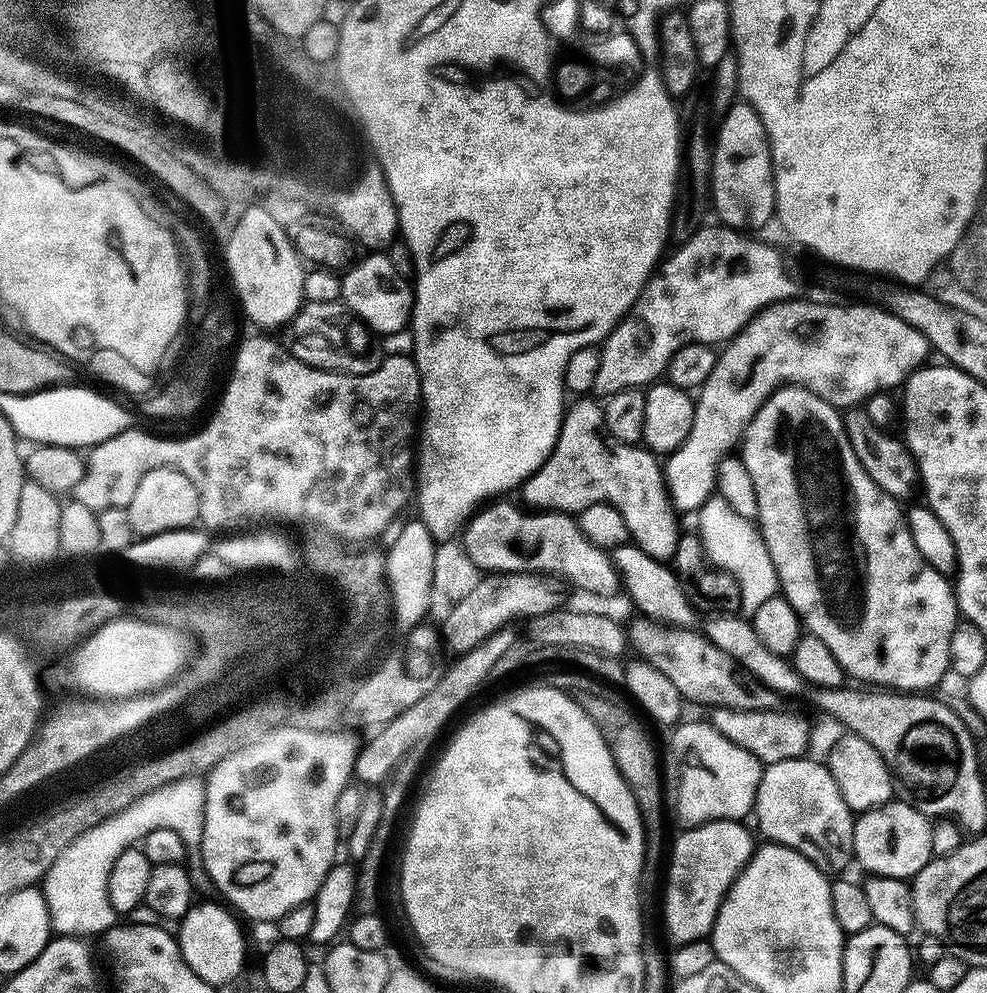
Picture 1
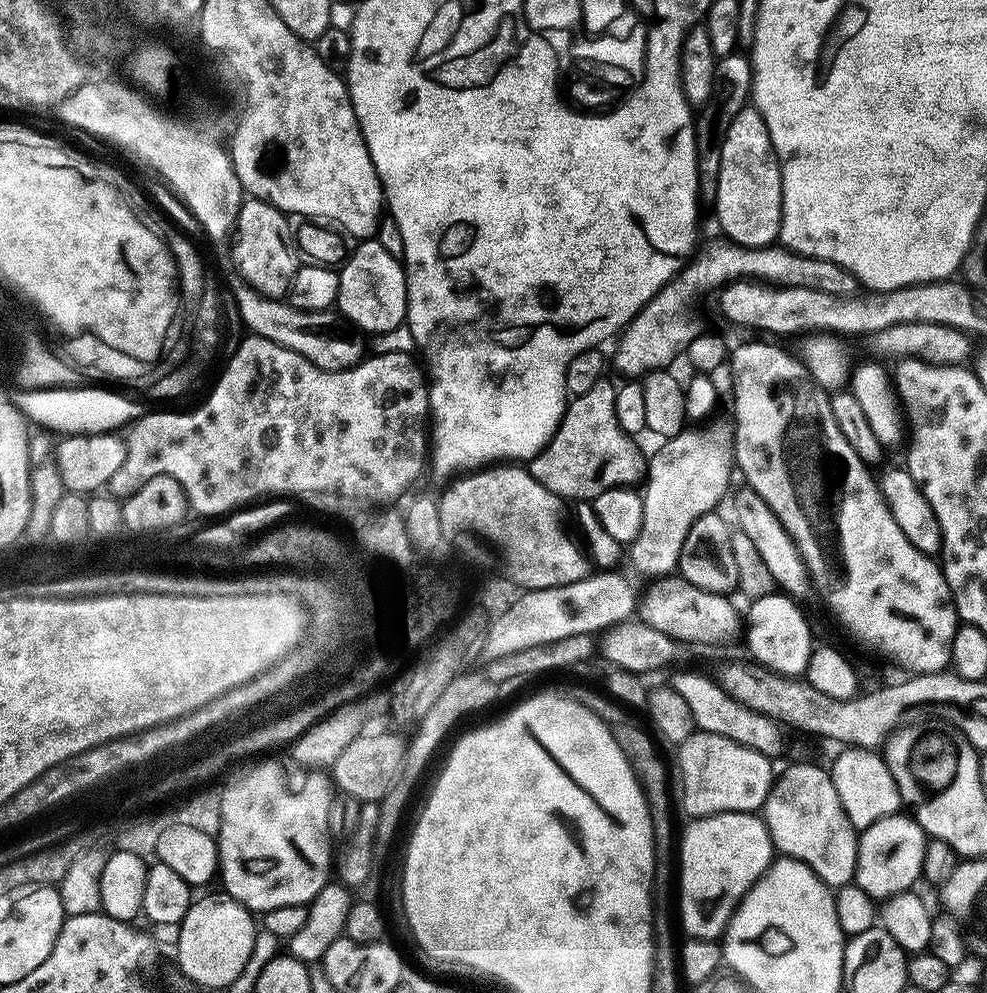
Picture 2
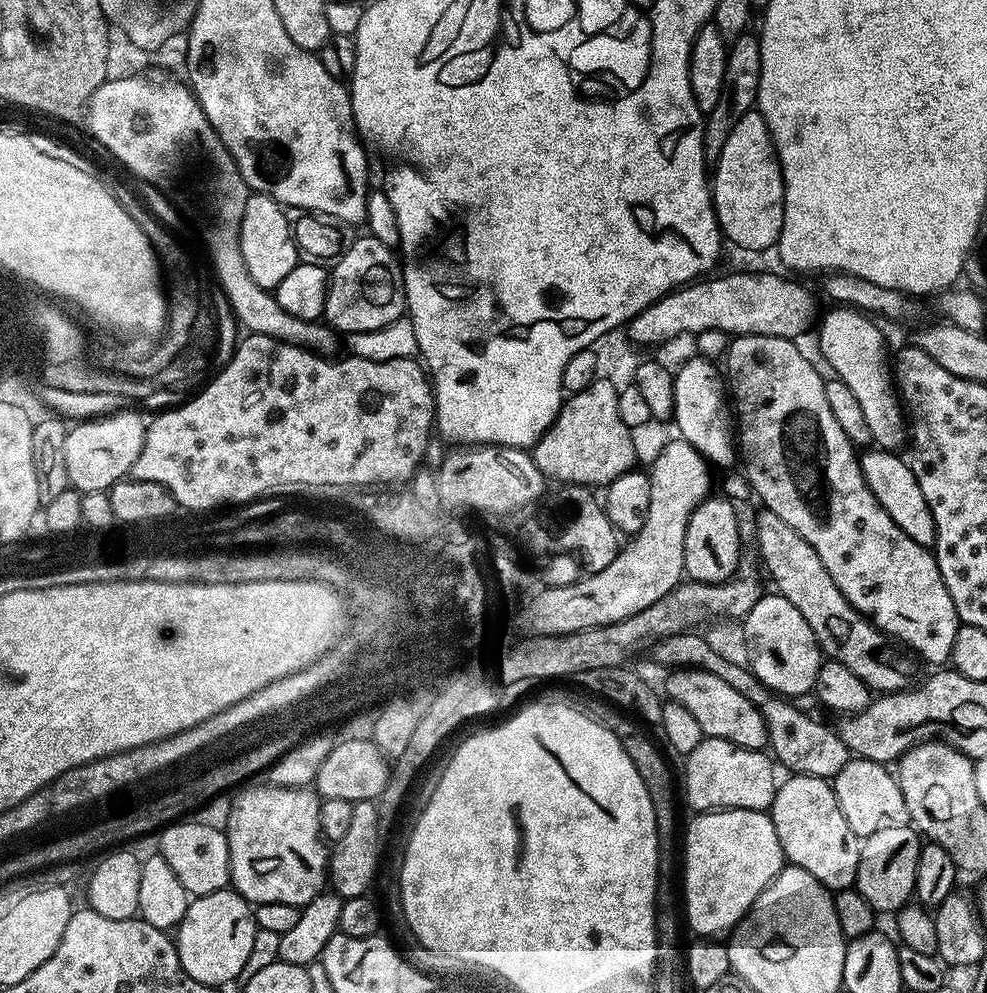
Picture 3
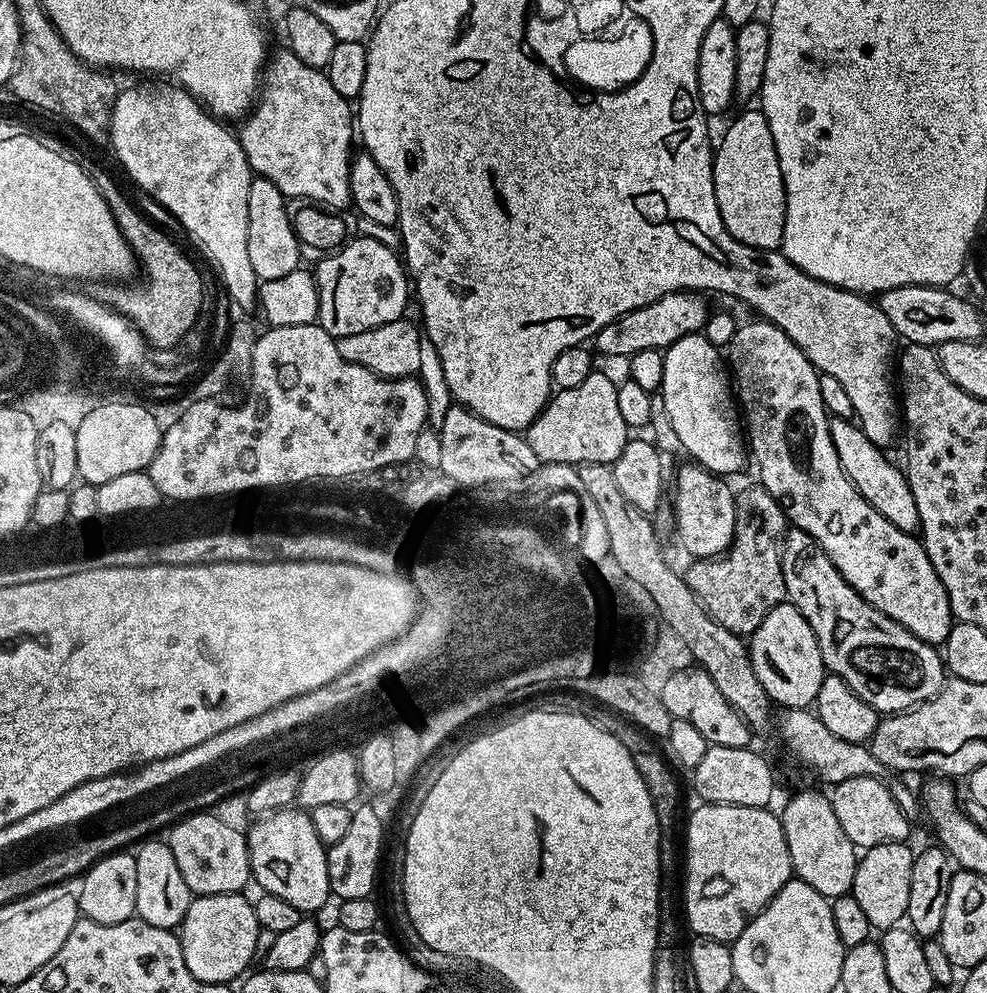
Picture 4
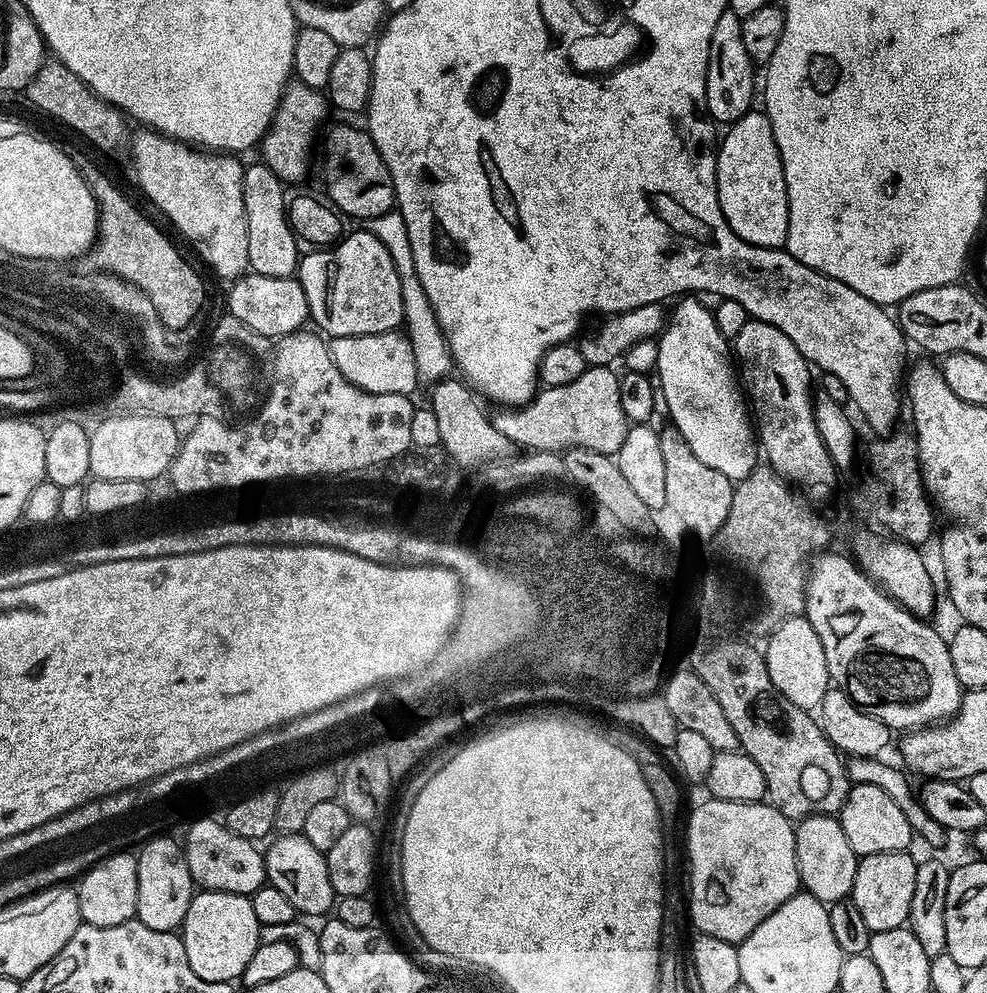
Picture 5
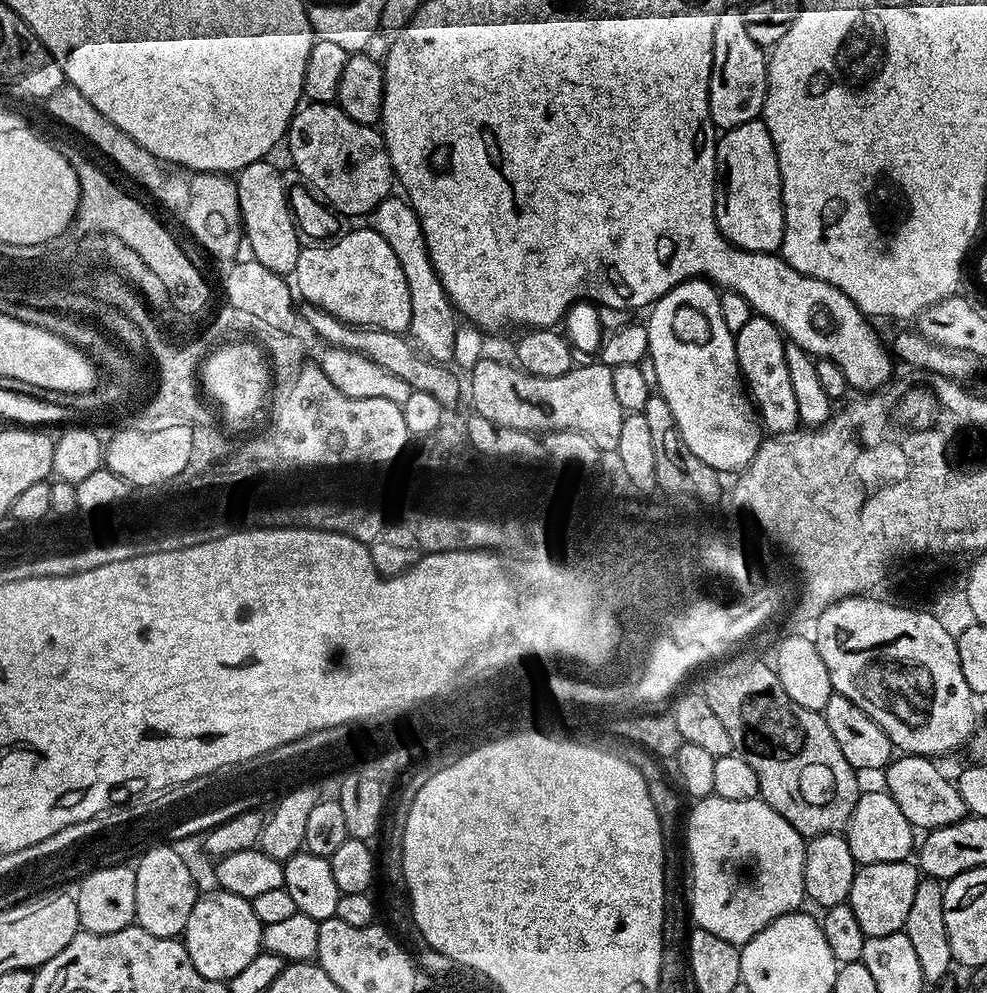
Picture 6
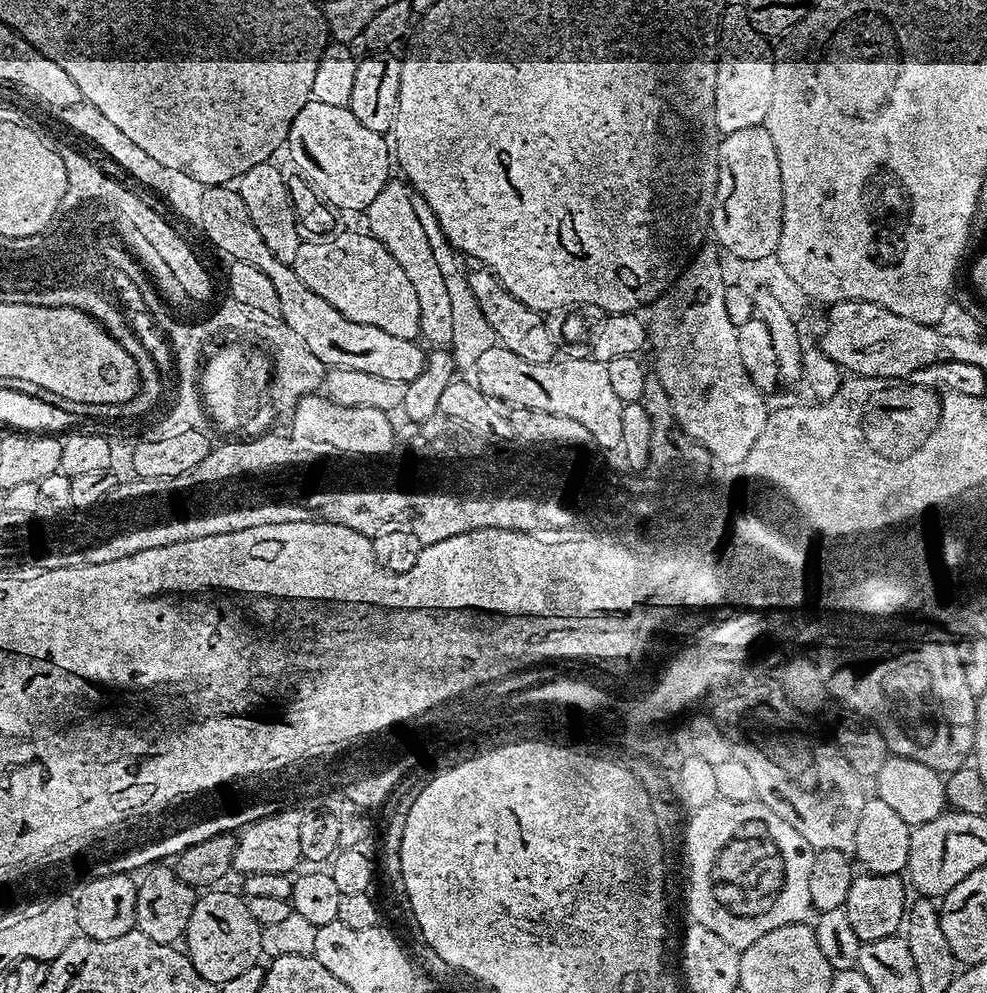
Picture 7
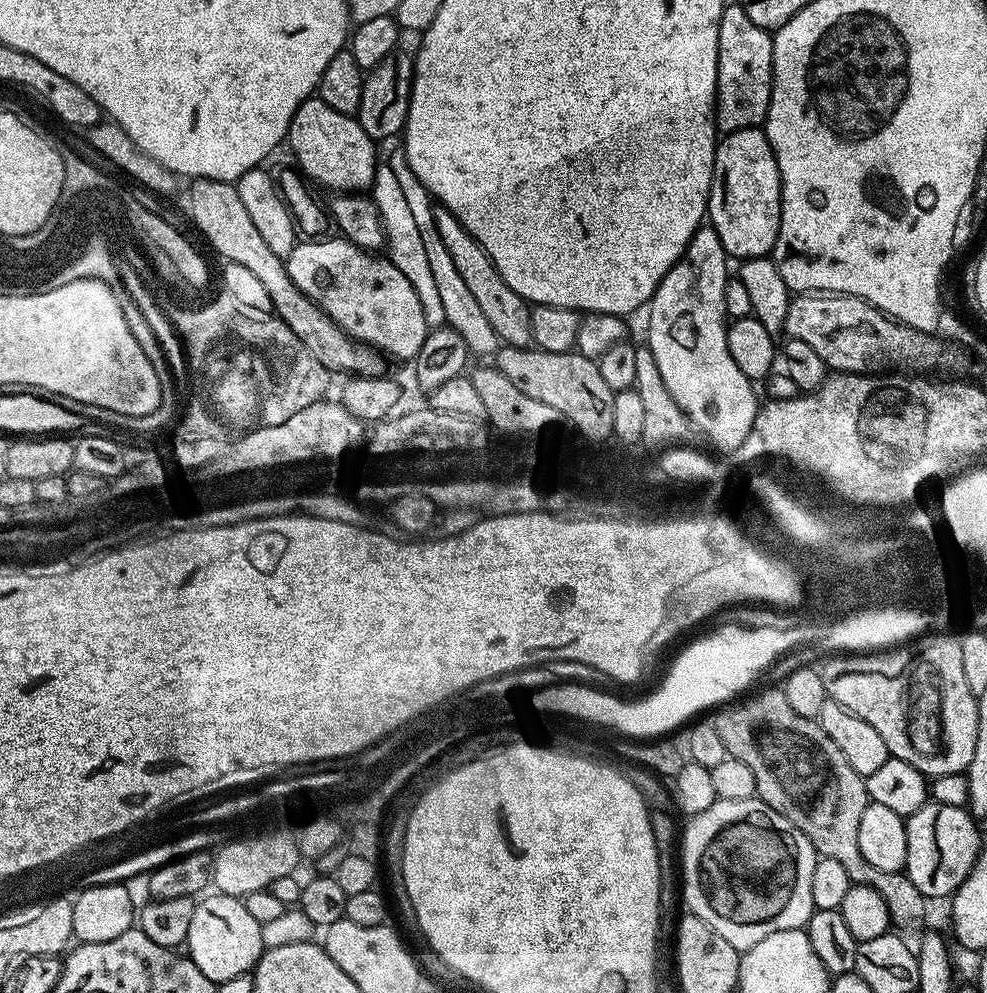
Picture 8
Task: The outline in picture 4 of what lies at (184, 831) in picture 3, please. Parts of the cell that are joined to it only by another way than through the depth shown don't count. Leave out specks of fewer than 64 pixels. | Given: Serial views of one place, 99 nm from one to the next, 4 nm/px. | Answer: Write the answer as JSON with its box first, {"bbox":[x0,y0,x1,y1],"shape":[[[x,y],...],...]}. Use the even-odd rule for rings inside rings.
{"bbox":[166,810,252,896],"shape":[[[208,810],[192,812],[175,821],[167,833],[166,842],[174,854],[174,862],[178,862],[178,870],[182,870],[182,878],[186,878],[186,886],[190,886],[196,896],[243,893],[252,880],[248,837],[222,817],[212,814]]]}

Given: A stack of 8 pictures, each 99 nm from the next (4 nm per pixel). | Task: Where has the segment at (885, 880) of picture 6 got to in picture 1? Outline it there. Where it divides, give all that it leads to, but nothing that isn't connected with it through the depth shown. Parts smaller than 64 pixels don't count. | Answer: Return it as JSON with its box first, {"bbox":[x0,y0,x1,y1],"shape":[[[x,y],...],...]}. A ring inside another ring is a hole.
{"bbox":[852,802,933,881],"shape":[[[889,802],[881,808],[872,808],[869,812],[857,815],[852,826],[852,851],[855,863],[861,864],[868,874],[873,876],[889,876],[892,879],[907,881],[916,876],[927,866],[932,854],[933,821],[920,813],[917,808],[907,802]]]}

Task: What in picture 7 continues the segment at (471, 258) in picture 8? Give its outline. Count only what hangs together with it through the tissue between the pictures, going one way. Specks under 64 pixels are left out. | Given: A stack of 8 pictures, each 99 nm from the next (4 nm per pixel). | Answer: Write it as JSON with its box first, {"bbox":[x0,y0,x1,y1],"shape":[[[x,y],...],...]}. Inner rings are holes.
{"bbox":[467,266,557,364],"shape":[[[483,266],[477,267],[475,270],[477,272],[469,271],[467,273],[470,294],[474,294],[478,306],[482,306],[482,314],[485,316],[486,322],[490,322],[490,330],[494,330],[497,345],[510,350],[510,354],[518,354],[518,358],[523,358],[526,362],[545,364],[557,359],[556,344],[552,341],[547,322],[544,321],[547,319],[530,306],[509,296],[493,272],[489,272]]]}

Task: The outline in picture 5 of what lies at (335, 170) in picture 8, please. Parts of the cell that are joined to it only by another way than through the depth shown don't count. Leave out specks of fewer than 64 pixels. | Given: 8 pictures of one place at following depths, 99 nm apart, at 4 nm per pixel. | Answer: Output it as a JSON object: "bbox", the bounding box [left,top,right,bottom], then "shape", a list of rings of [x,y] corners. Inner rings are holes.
{"bbox":[322,124,396,222],"shape":[[[336,124],[326,132],[323,133],[322,144],[324,140],[324,188],[328,191],[327,199],[343,215],[357,222],[393,211],[396,191],[390,170],[368,131],[363,127],[355,128],[352,124]]]}

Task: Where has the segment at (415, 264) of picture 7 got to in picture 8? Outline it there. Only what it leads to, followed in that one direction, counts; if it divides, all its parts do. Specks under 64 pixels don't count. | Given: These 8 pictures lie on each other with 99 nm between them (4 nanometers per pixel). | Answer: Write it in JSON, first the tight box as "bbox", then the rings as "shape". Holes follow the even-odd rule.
{"bbox":[370,160,447,328],"shape":[[[386,160],[377,163],[375,178],[370,189],[372,200],[376,203],[379,211],[380,221],[383,222],[386,254],[395,267],[402,271],[407,280],[414,286],[415,294],[422,305],[423,316],[430,328],[443,327],[447,320],[442,305],[442,298],[439,297],[438,286],[435,285],[434,274],[431,273],[430,258],[427,257],[426,246],[418,222],[407,205],[406,197],[399,188],[398,178],[394,170],[391,170]]]}

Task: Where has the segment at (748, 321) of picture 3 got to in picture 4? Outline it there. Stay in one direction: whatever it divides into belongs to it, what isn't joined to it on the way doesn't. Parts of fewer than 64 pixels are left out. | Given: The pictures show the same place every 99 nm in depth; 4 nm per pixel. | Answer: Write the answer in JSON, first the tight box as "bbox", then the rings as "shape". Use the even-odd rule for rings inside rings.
{"bbox":[594,291,710,356],"shape":[[[699,291],[671,292],[638,310],[630,311],[608,323],[594,338],[601,355],[632,356],[638,350],[663,350],[678,338],[700,332],[709,318],[710,307]],[[701,296],[701,297],[700,297]]]}

